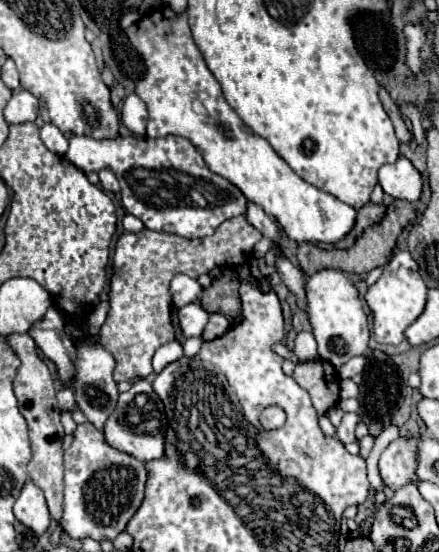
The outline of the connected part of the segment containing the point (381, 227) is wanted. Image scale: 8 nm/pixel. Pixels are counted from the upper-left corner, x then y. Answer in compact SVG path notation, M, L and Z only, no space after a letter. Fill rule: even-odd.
M394 200L386 208L386 214L382 216L382 220L376 222L376 224L372 224L372 226L368 226L368 228L364 228L364 232L360 234L360 238L348 250L322 250L322 248L318 248L318 246L314 246L310 242L300 244L300 248L298 248L300 266L308 274L314 274L320 268L338 268L338 270L344 270L344 272L358 272L358 274L370 272L372 268L382 266L386 262L386 256L392 250L392 246L396 244L396 238L398 238L400 230L408 222L414 222L414 220L416 220L414 206L410 202L404 202L404 200Z

